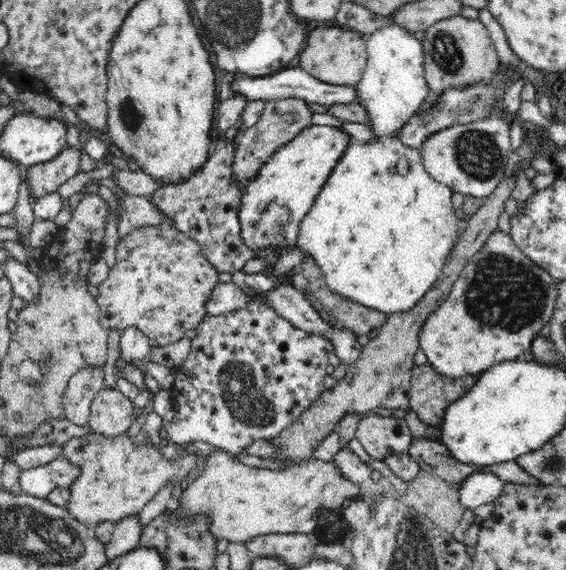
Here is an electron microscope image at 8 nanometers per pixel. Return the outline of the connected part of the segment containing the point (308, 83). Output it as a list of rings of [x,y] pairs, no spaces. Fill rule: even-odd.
[[[293,64],[284,70],[268,76],[248,76],[247,78],[235,78],[229,83],[230,92],[233,96],[244,96],[252,101],[269,102],[277,99],[298,98],[305,102],[319,103],[324,106],[336,104],[348,104],[356,101],[356,90],[354,86],[330,85],[324,83],[304,69]]]

